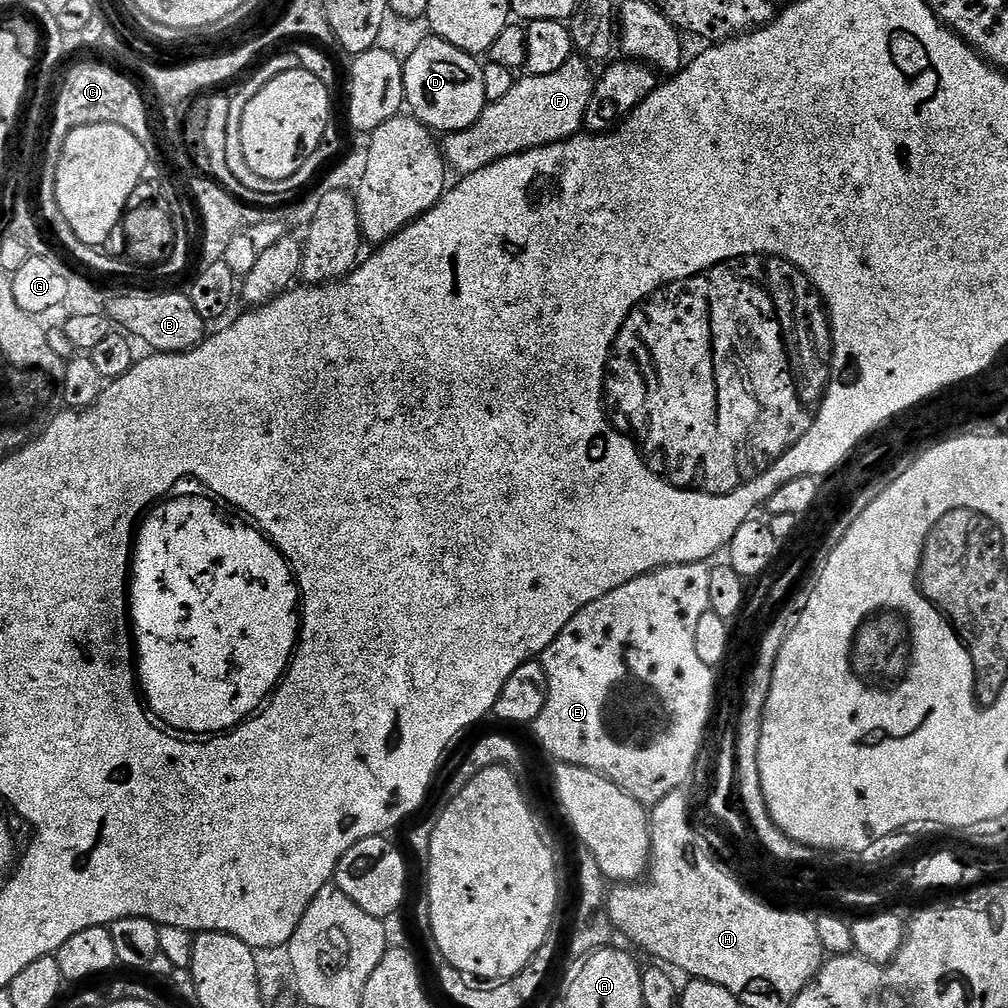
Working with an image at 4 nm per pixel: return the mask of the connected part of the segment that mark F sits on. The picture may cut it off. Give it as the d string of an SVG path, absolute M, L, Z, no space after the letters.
M573 58L566 62L566 66L562 66L562 70L554 70L554 74L546 74L545 76L525 75L523 78L517 79L515 86L510 90L510 94L506 94L506 98L502 98L498 102L488 104L471 128L451 133L445 139L448 141L443 141L442 151L451 171L453 173L460 172L456 174L477 172L507 156L513 156L531 148L541 148L559 140L568 140L577 135L583 129L586 106L592 100L594 76L588 73L588 68L590 68L588 60Z

